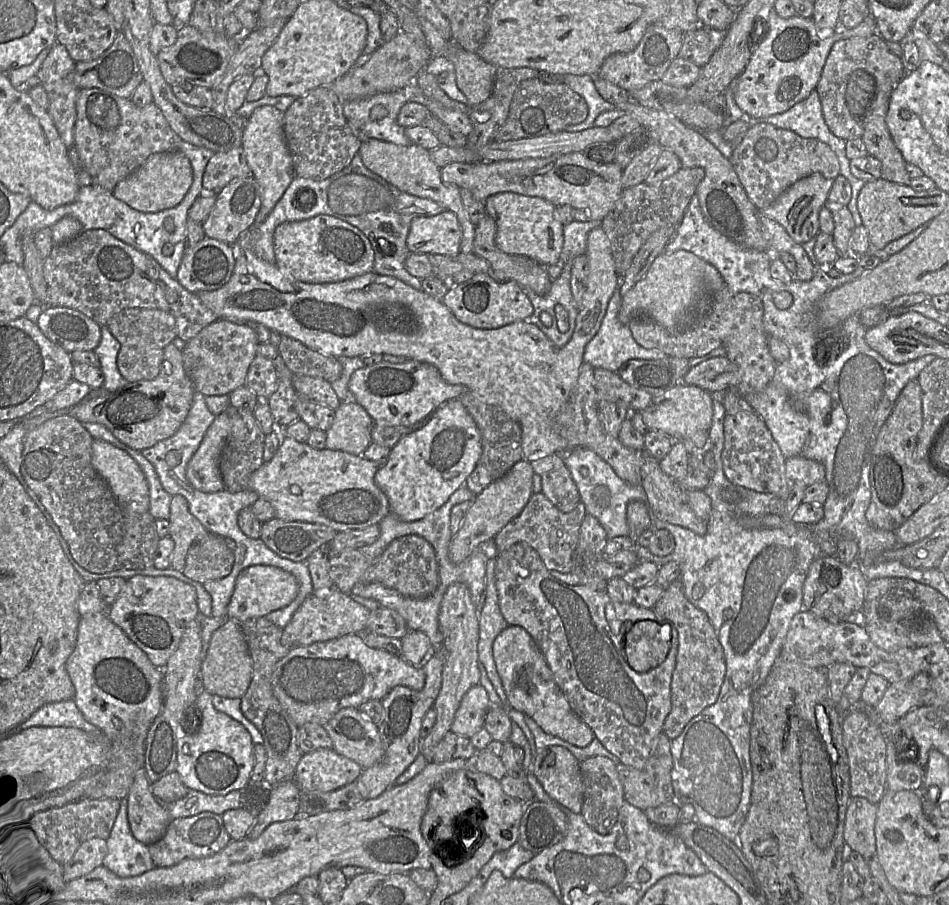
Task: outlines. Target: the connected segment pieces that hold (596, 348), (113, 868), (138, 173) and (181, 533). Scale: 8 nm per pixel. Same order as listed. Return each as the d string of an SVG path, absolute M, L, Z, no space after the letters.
M619 276L619 286L611 297L601 326L594 338L586 345L583 363L588 363L594 368L602 368L611 372L618 372L621 366L629 360L655 360L667 356L657 349L646 349L641 347L632 337L628 325L619 319L619 310L622 297L620 295L620 282L623 276Z
M126 800L120 807L106 841L107 855L102 866L120 878L139 876L154 867L149 847L134 838L127 819Z
M180 150L155 153L120 181L112 195L129 207L144 213L155 213L177 206L188 193L193 180L193 170L189 159Z
M174 495L170 503L169 537L175 546L171 554L170 568L182 571L192 543L202 538L208 530L189 511L188 502L181 495Z

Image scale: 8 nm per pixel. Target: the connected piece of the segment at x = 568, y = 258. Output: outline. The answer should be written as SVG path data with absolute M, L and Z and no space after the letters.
M575 220L564 226L564 243L560 255L562 268L564 268L565 263L573 262L577 256L585 254L587 247L587 236L591 230L597 228L598 226L601 226L601 222L578 222Z

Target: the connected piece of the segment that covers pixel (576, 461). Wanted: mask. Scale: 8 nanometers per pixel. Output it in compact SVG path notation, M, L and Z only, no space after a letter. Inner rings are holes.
M576 447L561 455L578 488L580 501L584 504L587 513L594 516L605 529L607 539L629 536L627 505L631 501L647 504L647 497L641 485L631 485L622 480L606 461L590 449Z

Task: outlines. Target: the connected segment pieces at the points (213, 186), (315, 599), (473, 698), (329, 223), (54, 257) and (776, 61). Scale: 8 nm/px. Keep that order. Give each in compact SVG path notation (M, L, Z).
M241 146L215 153L203 175L204 192L218 195L235 178L253 176Z
M331 589L326 597L309 595L296 610L291 620L283 627L282 644L293 648L324 642L348 634L361 634L367 631L371 611L358 603L350 594Z
M480 684L472 687L462 699L451 731L463 737L472 738L483 728L485 716L490 707L486 689Z
M318 215L308 220L282 223L274 231L273 244L275 264L301 282L334 283L373 271L374 251L367 237L354 226L332 216Z
M103 229L83 230L73 239L54 245L44 262L47 283L45 307L66 307L77 310L105 326L119 311L126 308L160 309L172 314L177 337L187 342L217 316L149 254L117 239Z
M765 6L758 12L749 42L755 41L753 34L759 19L764 20L767 33L742 73L736 78L734 99L746 117L761 118L783 113L798 102L806 99L816 89L829 52L835 42L852 37L869 37L877 33L874 18L867 17L853 28L838 26L832 35L821 37L811 18L795 15L781 18L772 6Z

